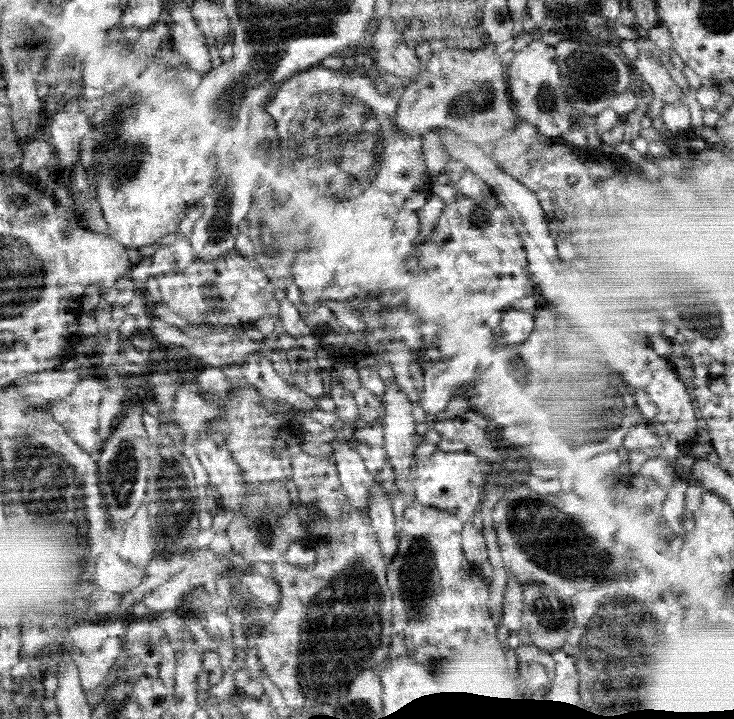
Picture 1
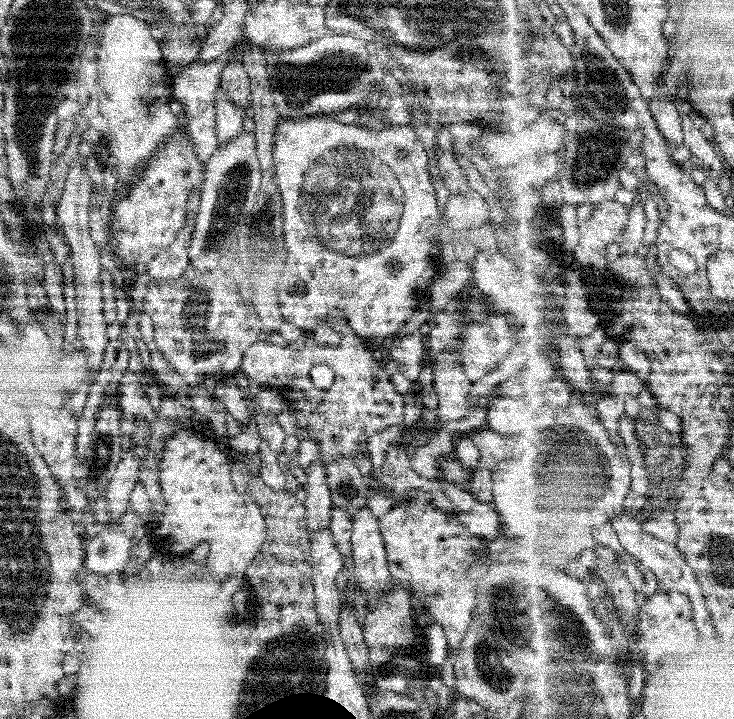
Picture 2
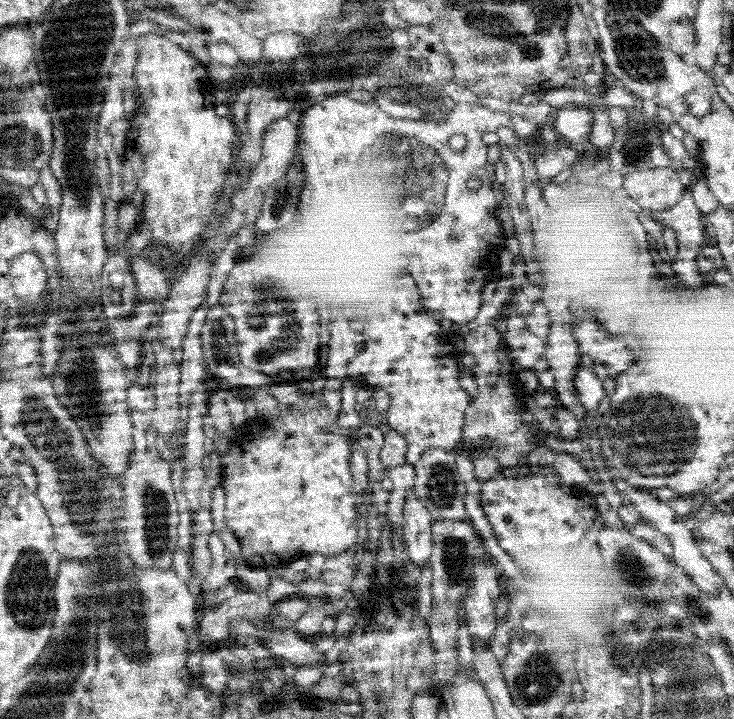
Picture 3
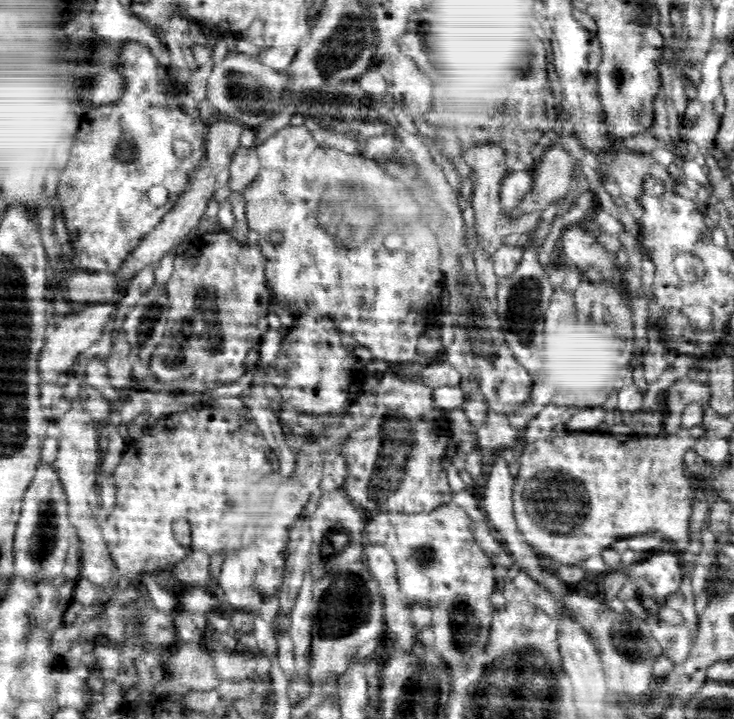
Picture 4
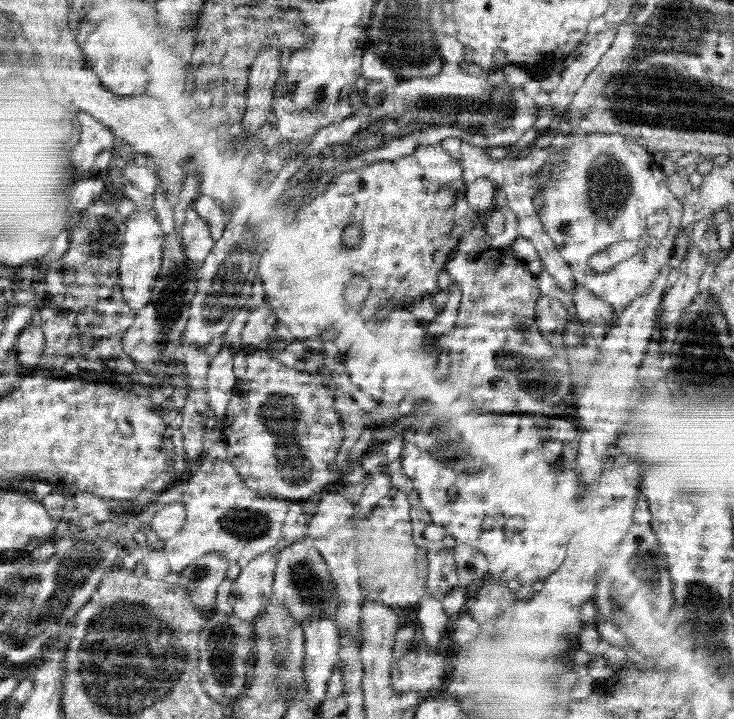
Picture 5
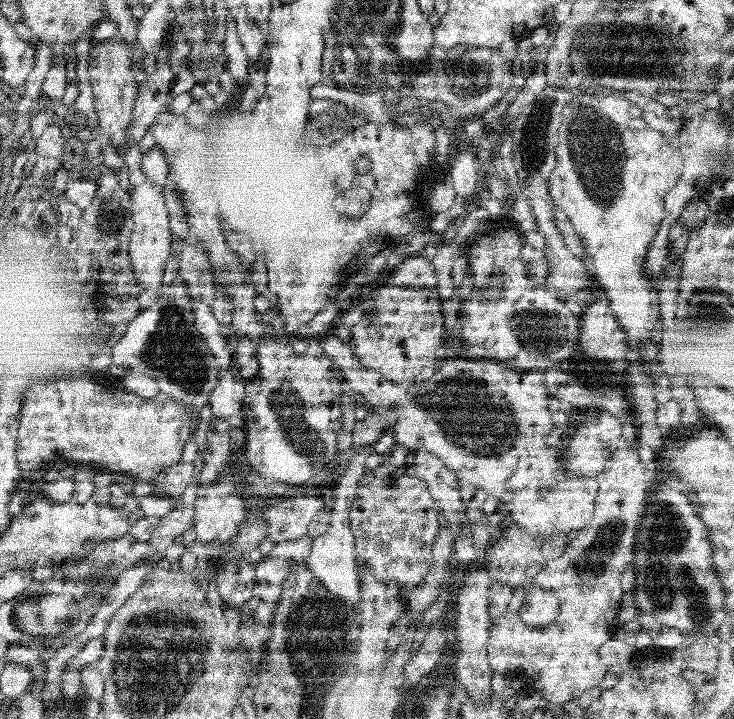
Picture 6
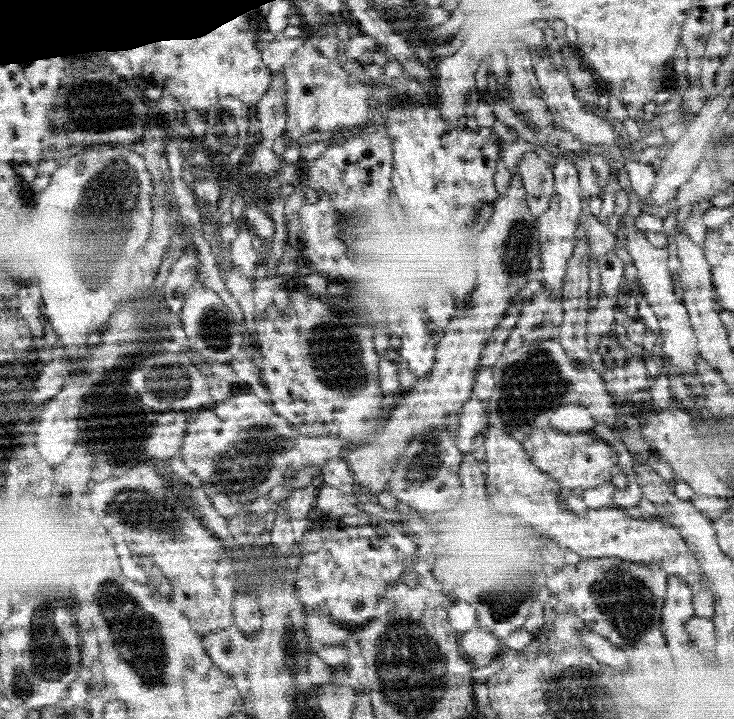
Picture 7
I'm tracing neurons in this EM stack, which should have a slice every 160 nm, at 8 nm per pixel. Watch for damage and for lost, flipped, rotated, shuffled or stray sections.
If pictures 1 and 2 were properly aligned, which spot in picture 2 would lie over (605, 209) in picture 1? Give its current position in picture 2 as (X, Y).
(607, 283)

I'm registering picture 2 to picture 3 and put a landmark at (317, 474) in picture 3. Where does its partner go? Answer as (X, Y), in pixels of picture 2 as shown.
(228, 476)

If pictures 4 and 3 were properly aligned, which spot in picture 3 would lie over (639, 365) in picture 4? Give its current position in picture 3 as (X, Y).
(713, 279)

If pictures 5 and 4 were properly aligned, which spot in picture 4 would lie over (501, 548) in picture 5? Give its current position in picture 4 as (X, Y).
(167, 536)

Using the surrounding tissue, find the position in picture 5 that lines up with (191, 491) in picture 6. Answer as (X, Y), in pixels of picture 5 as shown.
(167, 494)

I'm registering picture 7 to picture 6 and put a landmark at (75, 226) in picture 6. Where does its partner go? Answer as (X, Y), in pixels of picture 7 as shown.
(628, 254)

